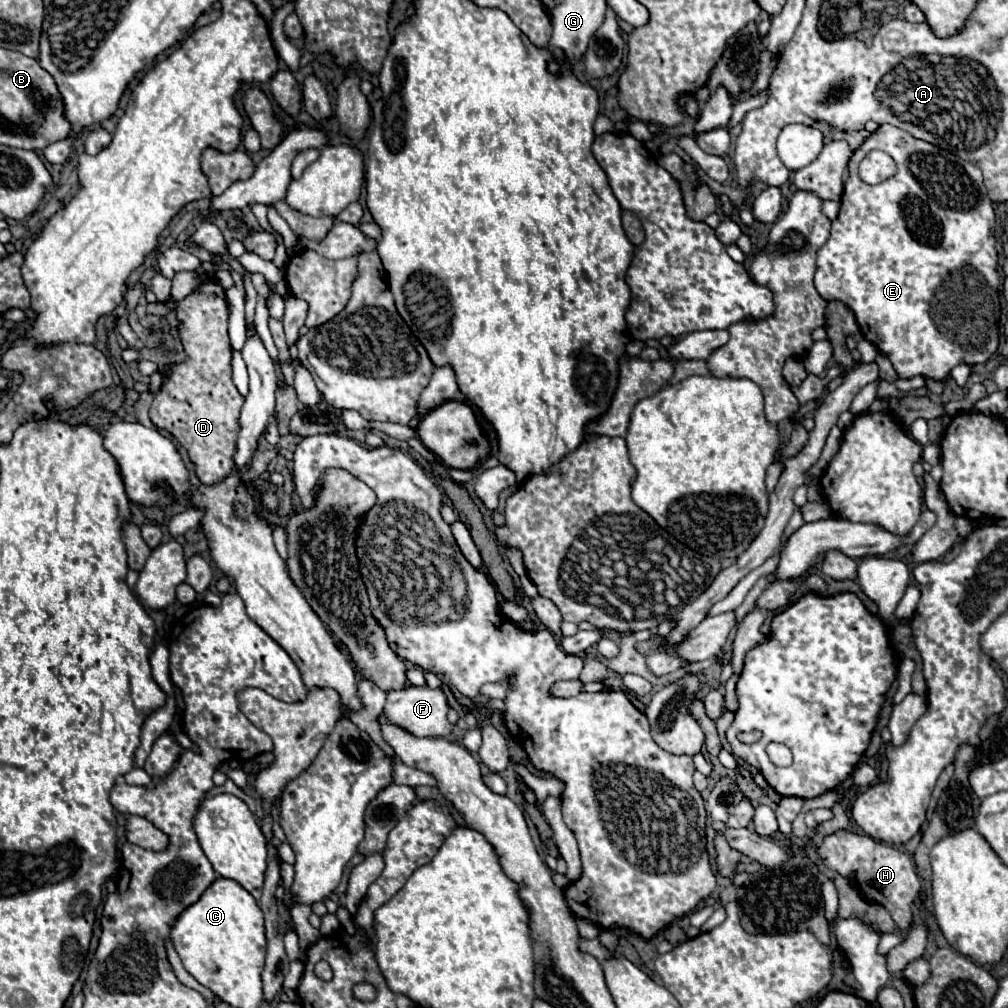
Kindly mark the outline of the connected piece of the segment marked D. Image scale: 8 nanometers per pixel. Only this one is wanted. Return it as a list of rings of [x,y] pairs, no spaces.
[[[204,277],[204,281],[176,305],[176,317],[180,321],[180,341],[188,355],[184,363],[170,363],[166,375],[162,375],[162,389],[154,397],[150,405],[150,419],[158,429],[172,433],[178,443],[188,451],[190,461],[196,465],[196,475],[202,483],[216,483],[232,469],[232,453],[236,451],[236,431],[238,431],[238,415],[244,403],[244,397],[232,383],[232,347],[228,339],[228,303],[224,287],[218,279]]]

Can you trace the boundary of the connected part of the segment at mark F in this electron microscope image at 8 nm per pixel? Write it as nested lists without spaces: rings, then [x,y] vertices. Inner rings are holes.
[[[410,685],[406,689],[388,693],[388,699],[386,699],[386,705],[384,705],[384,717],[390,725],[400,727],[414,737],[446,737],[452,731],[452,725],[446,719],[448,709],[450,707],[448,707],[444,689]]]

